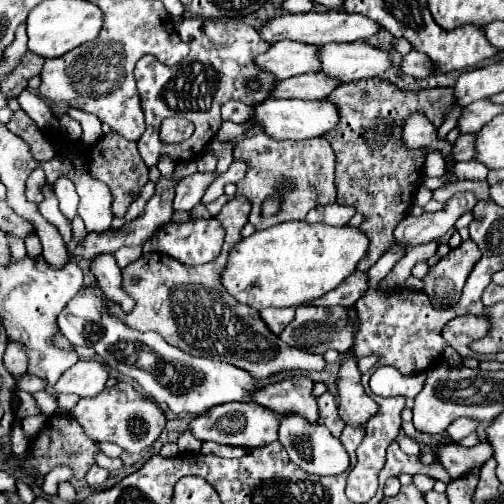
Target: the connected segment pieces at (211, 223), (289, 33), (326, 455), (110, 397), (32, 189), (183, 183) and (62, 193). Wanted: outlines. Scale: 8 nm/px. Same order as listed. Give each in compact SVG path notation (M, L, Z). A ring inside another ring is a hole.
M191 219L185 223L167 223L161 227L153 241L159 253L165 253L185 265L203 265L219 257L223 247L223 225L213 219Z
M327 11L327 13L303 13L303 15L281 15L275 17L273 21L269 21L265 27L259 29L259 35L269 41L269 43L277 43L283 39L293 39L293 41L301 41L301 43L309 43L309 45L323 45L323 43L355 43L355 41L365 41L369 37L373 37L375 33L379 33L379 23L373 23L373 19L367 19L363 15L351 15L345 11Z
M279 415L279 443L289 453L289 459L307 473L337 475L349 467L349 455L341 441L335 439L327 427L319 423L307 423L307 419L301 415Z
M119 381L115 387L107 387L97 397L81 399L71 411L71 417L83 427L89 439L115 443L127 453L141 453L149 449L165 427L163 411L149 397L123 381Z
M35 169L33 175L29 175L27 179L27 199L33 203L41 203L43 201L43 183L45 183L45 173L43 169Z
M193 173L185 179L179 179L175 185L173 209L177 209L177 211L193 209L201 201L207 187L215 181L215 177L217 177L217 173Z
M67 175L59 177L55 181L55 195L59 199L59 209L63 211L63 215L73 221L77 217L77 203L79 203L79 195L75 193L75 187L71 183L71 179Z

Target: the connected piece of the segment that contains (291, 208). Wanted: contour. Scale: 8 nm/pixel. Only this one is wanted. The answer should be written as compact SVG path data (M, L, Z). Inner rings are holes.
M257 133L253 137L237 141L235 149L233 149L233 157L245 159L249 165L247 175L237 183L235 195L245 195L251 201L253 209L249 215L249 223L255 229L267 229L271 225L291 221L291 219L303 221L311 209L315 209L319 205L335 203L335 199L337 199L335 183L333 183L335 155L333 155L331 145L323 137L315 137L315 139L307 139L307 141L277 141L277 139L271 139L269 135ZM283 177L285 179L289 177L293 181L293 187L289 191L283 191L283 207L279 207L279 215L263 217L263 213L261 213L263 199L277 195L277 185L279 185L279 179L283 179Z

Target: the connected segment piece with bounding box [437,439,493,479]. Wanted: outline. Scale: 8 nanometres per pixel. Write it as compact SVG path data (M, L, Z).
M485 439L475 447L461 447L457 443L451 443L443 447L437 455L437 461L445 467L445 471L451 475L451 479L461 477L469 469L483 465L493 455L491 445L485 443Z

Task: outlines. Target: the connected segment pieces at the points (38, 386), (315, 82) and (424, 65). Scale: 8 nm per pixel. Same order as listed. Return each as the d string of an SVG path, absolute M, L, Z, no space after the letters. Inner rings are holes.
M25 373L23 379L21 379L21 389L27 391L27 393L37 393L37 391L45 391L47 383L43 383L43 379L39 379L37 375L31 375L31 373Z
M305 73L305 75L297 75L285 81L279 81L273 97L275 99L325 99L335 87L337 87L339 79L327 79L327 75L319 73Z
M411 51L409 55L403 55L401 71L415 79L427 79L429 75L435 75L435 63L431 63L431 59L427 59L427 55L423 55L419 51Z

